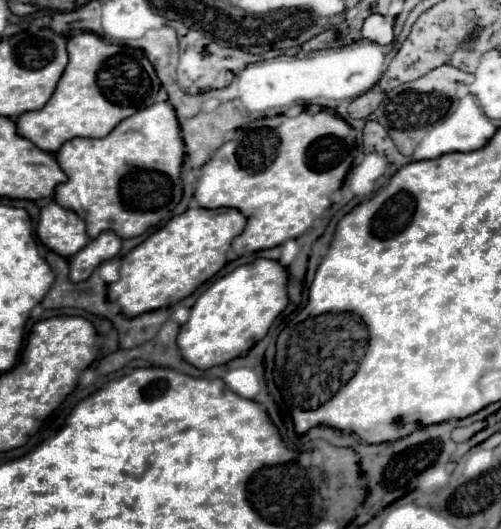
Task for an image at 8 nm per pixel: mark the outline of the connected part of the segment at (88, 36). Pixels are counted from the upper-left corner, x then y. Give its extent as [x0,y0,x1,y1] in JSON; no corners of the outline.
[16,32,160,152]

